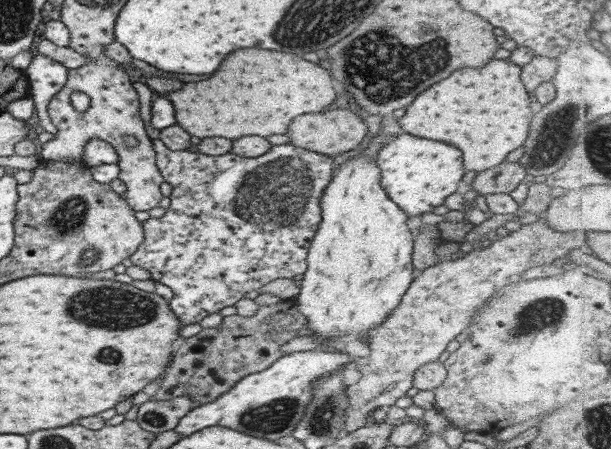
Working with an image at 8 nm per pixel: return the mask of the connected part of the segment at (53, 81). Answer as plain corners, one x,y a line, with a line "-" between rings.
37,54
31,58
31,62
25,68
30,96
33,98
33,106
37,111
39,126
54,136
56,128
51,123
48,115
48,104
53,95
56,95
65,84
67,68
43,54

